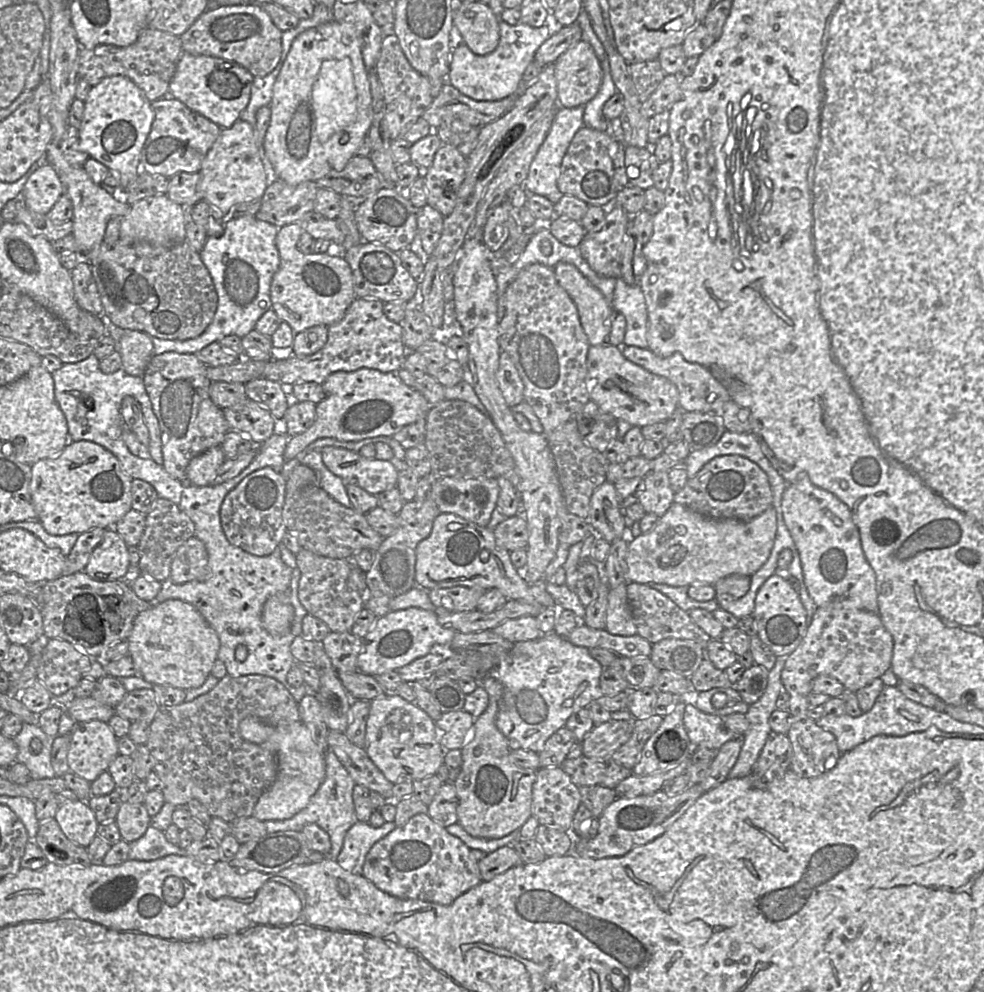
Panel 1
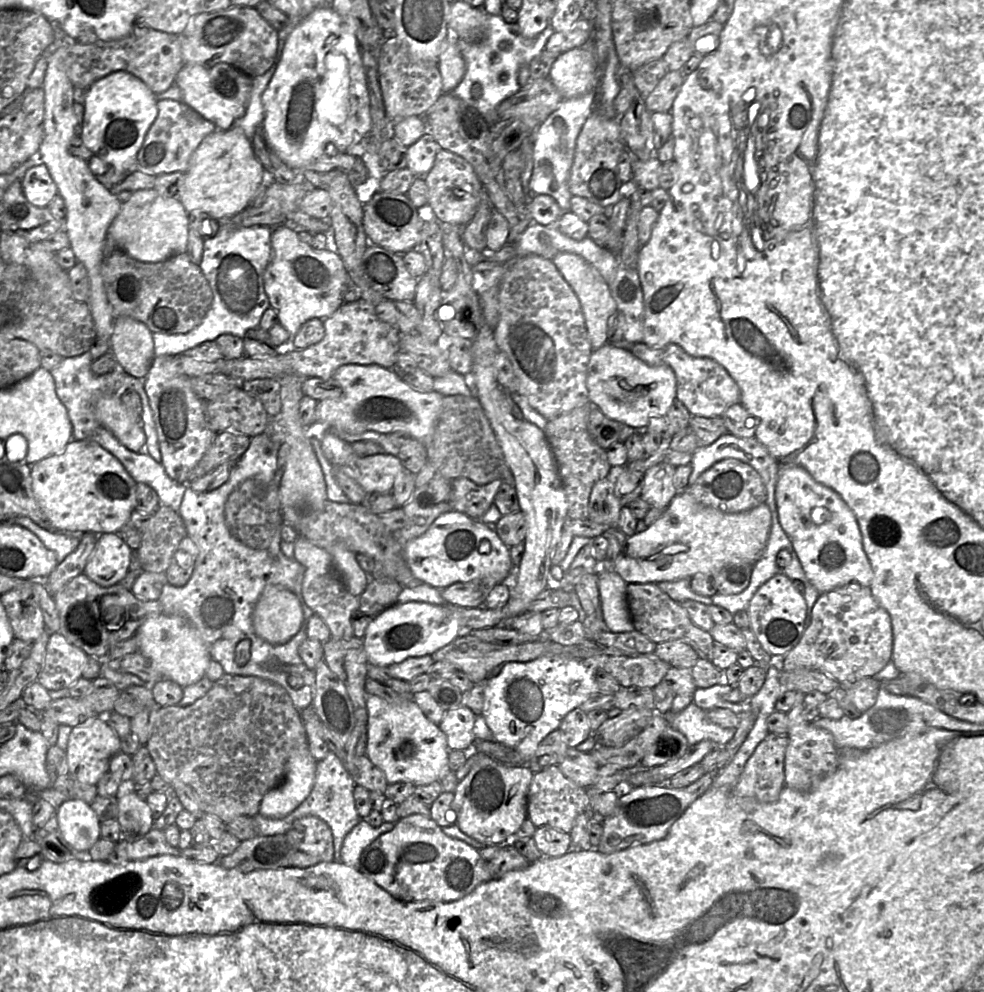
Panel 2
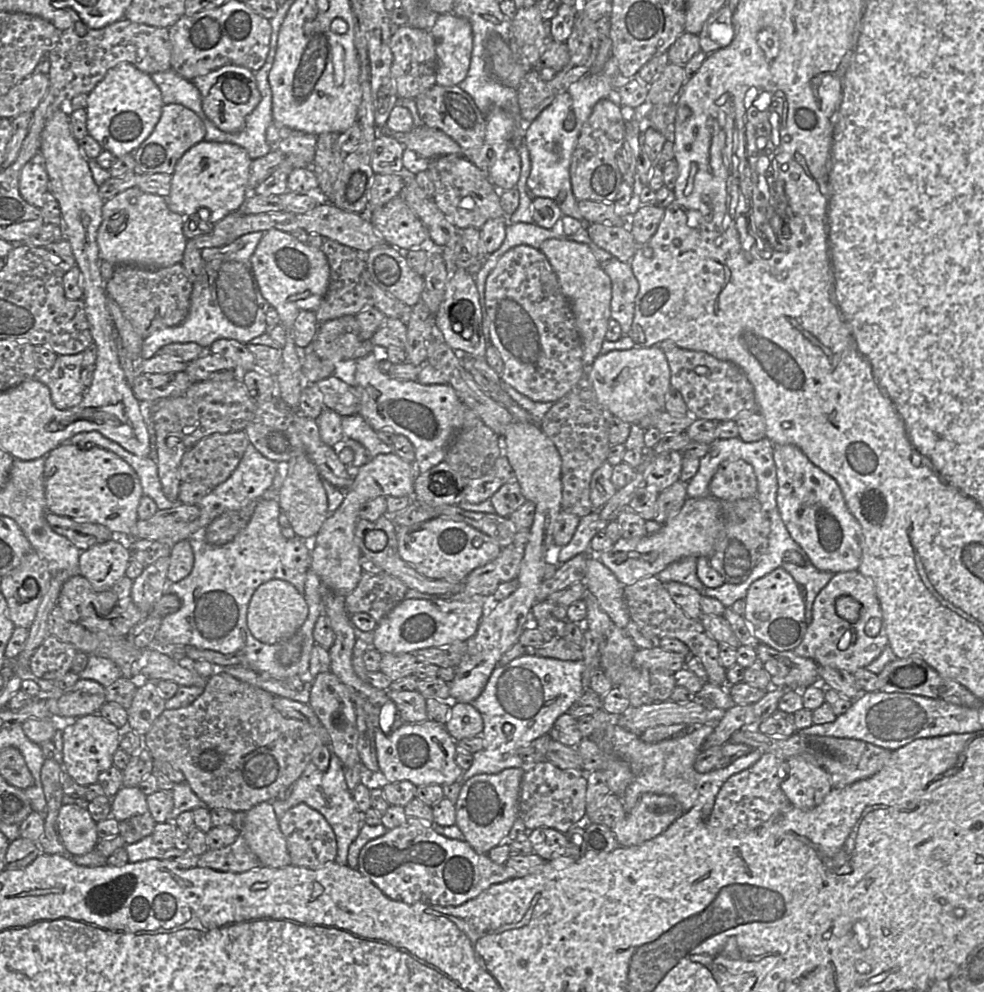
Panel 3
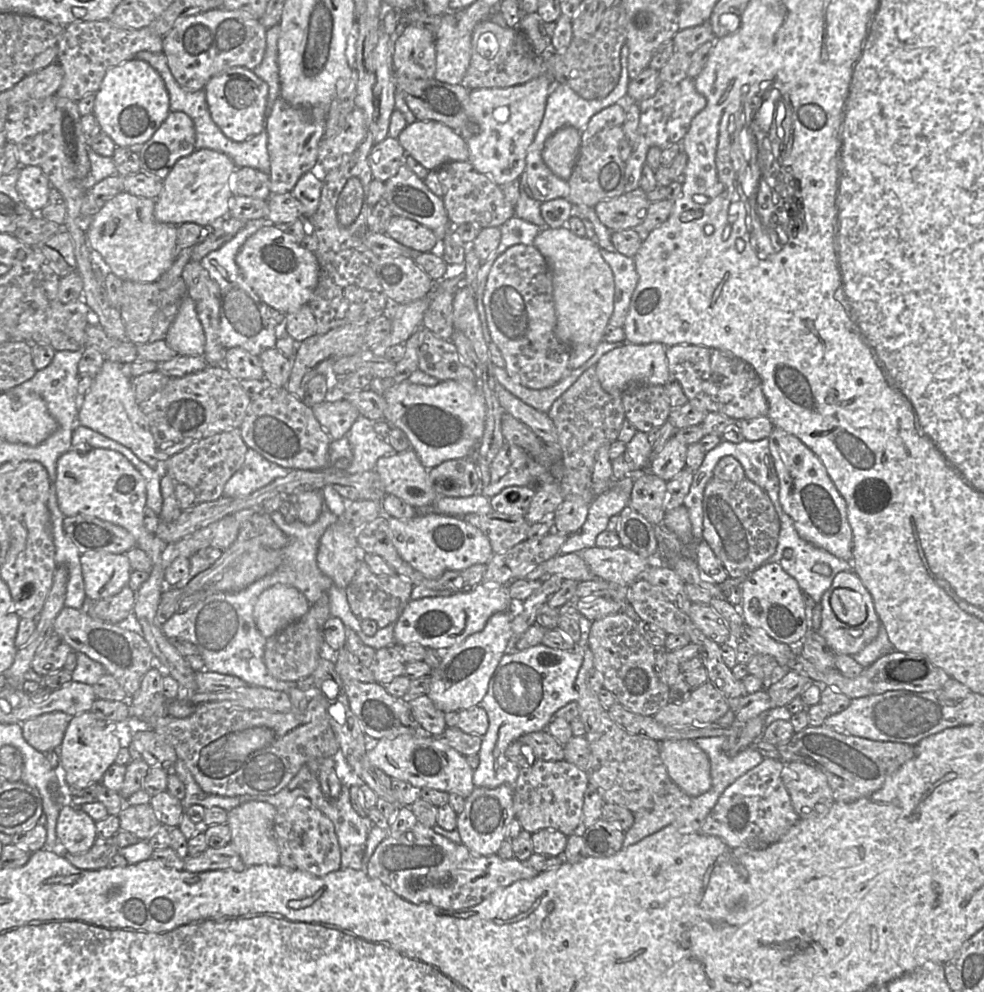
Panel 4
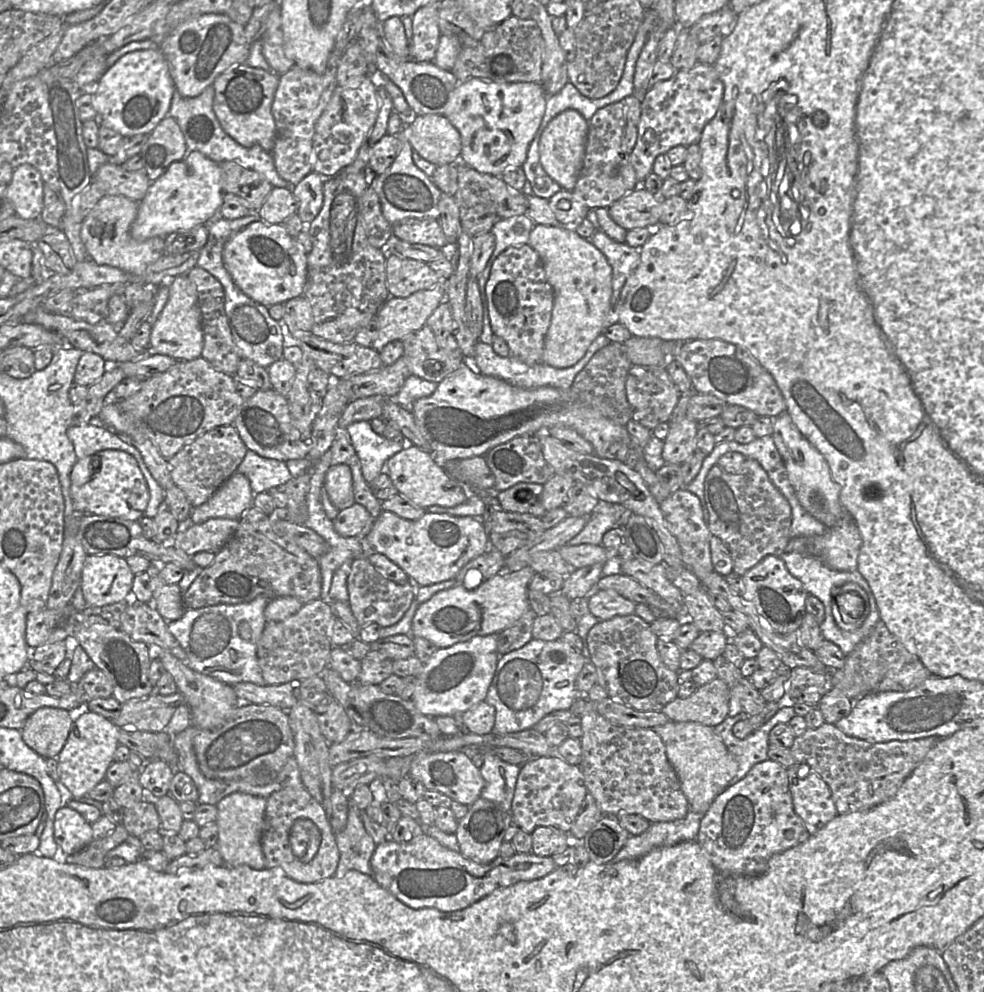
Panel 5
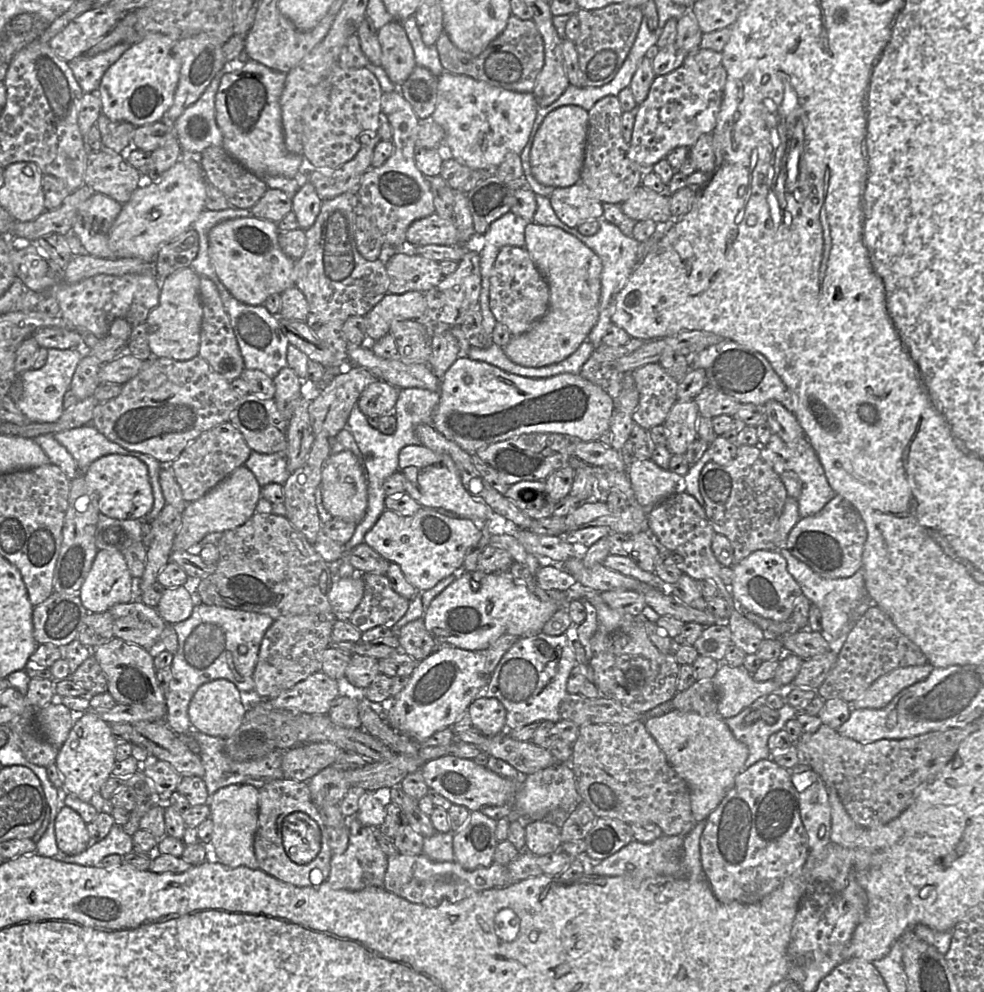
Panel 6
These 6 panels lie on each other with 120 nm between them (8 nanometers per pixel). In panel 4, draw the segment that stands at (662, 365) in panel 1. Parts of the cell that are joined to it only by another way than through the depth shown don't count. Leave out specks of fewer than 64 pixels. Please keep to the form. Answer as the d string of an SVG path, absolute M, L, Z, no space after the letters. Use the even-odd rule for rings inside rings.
M675 345L666 348L666 359L670 379L681 384L688 402L695 407L736 420L768 415L769 404L761 379L747 362L731 352L714 347Z

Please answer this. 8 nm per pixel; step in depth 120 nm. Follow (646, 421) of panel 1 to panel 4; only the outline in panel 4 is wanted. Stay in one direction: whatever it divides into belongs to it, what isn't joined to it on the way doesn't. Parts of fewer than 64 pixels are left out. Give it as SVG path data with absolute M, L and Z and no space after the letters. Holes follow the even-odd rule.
M625 343L605 353L596 363L596 374L603 390L611 394L622 394L632 384L665 385L669 380L666 347L661 343Z

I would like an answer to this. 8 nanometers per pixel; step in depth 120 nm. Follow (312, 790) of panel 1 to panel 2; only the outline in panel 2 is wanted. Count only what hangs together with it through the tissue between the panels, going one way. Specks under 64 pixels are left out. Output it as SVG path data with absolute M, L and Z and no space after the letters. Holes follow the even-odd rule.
M308 745L295 748L286 763L284 781L264 795L259 814L268 818L284 818L295 810L312 791L317 762Z

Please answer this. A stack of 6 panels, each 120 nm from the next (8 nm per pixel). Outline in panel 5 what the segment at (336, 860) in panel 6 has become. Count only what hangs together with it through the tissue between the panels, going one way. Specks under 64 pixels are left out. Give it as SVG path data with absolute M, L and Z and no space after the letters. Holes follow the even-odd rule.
M349 799L347 824L341 832L335 834L340 853L334 874L336 877L343 877L349 870L357 870L373 877L370 860L377 845L366 831L359 811L352 807Z

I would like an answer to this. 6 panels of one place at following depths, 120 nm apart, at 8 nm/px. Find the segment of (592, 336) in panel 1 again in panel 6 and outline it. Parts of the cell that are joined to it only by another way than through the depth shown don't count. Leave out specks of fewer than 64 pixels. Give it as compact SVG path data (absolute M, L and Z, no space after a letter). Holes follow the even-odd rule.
M530 222L525 229L525 249L549 287L549 306L545 315L525 333L512 336L503 347L514 363L524 367L556 364L571 354L588 338L599 318L602 262L575 236L555 226Z

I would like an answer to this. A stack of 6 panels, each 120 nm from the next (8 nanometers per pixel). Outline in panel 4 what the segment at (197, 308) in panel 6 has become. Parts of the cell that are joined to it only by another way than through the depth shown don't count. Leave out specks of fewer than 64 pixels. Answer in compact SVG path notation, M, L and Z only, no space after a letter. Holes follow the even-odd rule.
M190 296L180 301L177 315L164 341L177 355L203 356L205 335Z

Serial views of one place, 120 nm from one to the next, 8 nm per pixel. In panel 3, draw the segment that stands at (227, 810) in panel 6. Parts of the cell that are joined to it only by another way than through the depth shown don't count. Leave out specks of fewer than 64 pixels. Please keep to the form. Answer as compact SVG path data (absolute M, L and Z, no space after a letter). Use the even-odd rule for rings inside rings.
M261 802L246 812L240 835L245 838L249 848L258 857L262 866L284 867L291 864L286 839L281 832L279 819L271 802Z

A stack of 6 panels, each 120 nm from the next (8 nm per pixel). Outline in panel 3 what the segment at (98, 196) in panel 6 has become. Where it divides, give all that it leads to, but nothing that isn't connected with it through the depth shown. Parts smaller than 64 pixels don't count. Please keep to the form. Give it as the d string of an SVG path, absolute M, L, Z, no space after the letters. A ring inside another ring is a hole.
M137 186L106 200L102 222L97 232L99 258L113 265L130 264L147 269L160 269L180 263L187 239L183 234L184 217L172 212L166 198L146 193Z

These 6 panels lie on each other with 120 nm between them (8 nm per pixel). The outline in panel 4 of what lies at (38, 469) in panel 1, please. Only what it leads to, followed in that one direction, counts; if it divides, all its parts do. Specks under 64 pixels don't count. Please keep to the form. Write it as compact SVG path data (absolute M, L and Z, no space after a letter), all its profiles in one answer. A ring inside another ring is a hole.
M93 448L88 453L79 453L71 449L62 454L57 461L55 485L58 506L65 517L90 516L121 526L132 534L137 546L150 558L152 566L160 562L166 544L155 534L148 532L144 525L144 510L147 507L145 480L125 456L103 448Z

